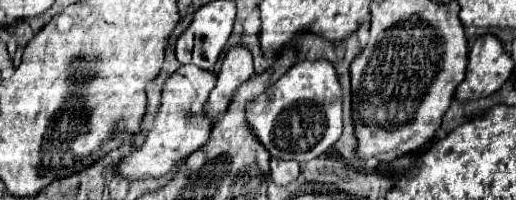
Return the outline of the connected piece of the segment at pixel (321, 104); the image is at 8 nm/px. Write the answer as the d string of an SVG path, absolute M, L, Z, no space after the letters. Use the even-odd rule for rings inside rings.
M326 59L318 61L298 61L290 67L274 85L270 85L256 101L250 101L246 107L246 121L260 139L260 143L278 159L294 159L306 163L314 157L324 155L342 135L342 87L336 75L336 69Z

